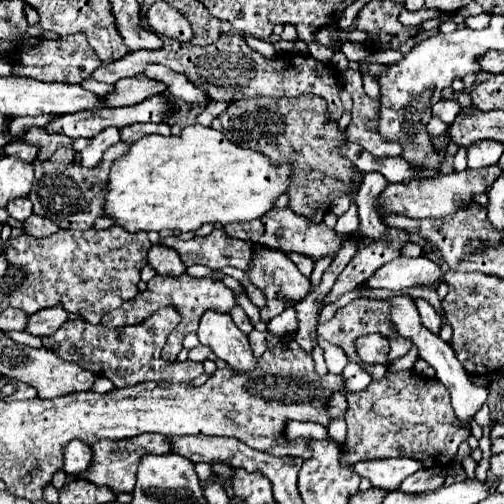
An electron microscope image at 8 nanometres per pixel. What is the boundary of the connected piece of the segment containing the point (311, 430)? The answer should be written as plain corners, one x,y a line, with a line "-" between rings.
288,422
284,436
288,440
296,440
296,438
320,440
320,438
326,438
326,430
324,430
324,426
314,424
314,422

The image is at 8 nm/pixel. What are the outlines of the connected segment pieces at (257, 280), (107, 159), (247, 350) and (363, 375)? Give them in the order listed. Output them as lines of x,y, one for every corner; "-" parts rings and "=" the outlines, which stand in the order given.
254,246
254,262
250,266
250,272
248,272
248,278
252,280
252,284
256,288
260,288
266,296
266,306
260,310
260,320
262,322
268,322
270,318
278,316
286,302
294,300
302,300
308,296
312,284
310,284
310,278
306,278
298,268
296,264
288,258
288,254
284,252
276,252
276,250
270,250
270,248
262,248
262,246
=
120,142
108,148
96,164
96,168
84,168
80,164
80,152
74,152
72,148
60,148
56,150
48,160
34,160
36,178
32,184
32,192
28,194
30,202
34,204
34,214
46,216
58,228
62,230
88,230
92,228
94,220
104,214
104,194
110,174
110,164
114,158
124,156
124,152
130,148
130,144
=
216,310
204,312
196,334
200,342
206,344
218,358
226,360
230,368
252,370
256,366
248,338
236,328
236,324
232,324
228,314
=
348,362
342,376
346,378
346,388
350,392
360,392
360,390
364,390
364,386
368,386
368,382
372,382
370,374
366,370
362,370
360,364
354,364
354,362

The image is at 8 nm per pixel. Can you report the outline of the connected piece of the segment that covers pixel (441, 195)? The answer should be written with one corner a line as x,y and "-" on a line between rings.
498,166
478,168
478,170
464,170
452,174
438,174
432,180
410,182
410,184
388,184
378,198
380,214
400,214
408,218
444,218
452,216
462,208
462,204
470,204
474,194
484,194
492,182
500,176

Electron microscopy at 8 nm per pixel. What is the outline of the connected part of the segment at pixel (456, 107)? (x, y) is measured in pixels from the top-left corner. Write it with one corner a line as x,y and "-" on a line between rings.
440,100
434,108
432,108
432,116
440,118
444,124
452,124
452,120
458,116
460,112
460,104
456,100

